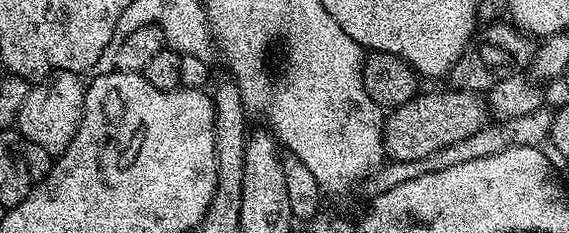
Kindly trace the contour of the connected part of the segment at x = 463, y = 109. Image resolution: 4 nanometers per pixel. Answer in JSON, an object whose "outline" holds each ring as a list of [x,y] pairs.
{"outline":[[[421,91],[410,102],[387,113],[384,122],[384,154],[388,160],[414,162],[414,158],[426,158],[426,154],[434,154],[434,150],[442,150],[442,146],[454,146],[454,142],[462,142],[462,138],[470,138],[470,134],[484,127],[486,104],[477,93],[447,91]]]}

